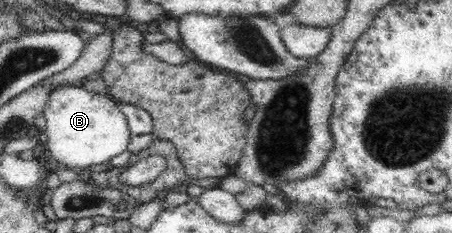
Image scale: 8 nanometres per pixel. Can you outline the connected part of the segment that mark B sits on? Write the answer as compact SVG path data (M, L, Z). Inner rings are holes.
M66 85L52 89L43 112L46 119L47 147L60 164L70 168L104 164L127 150L131 132L116 102L84 87Z

